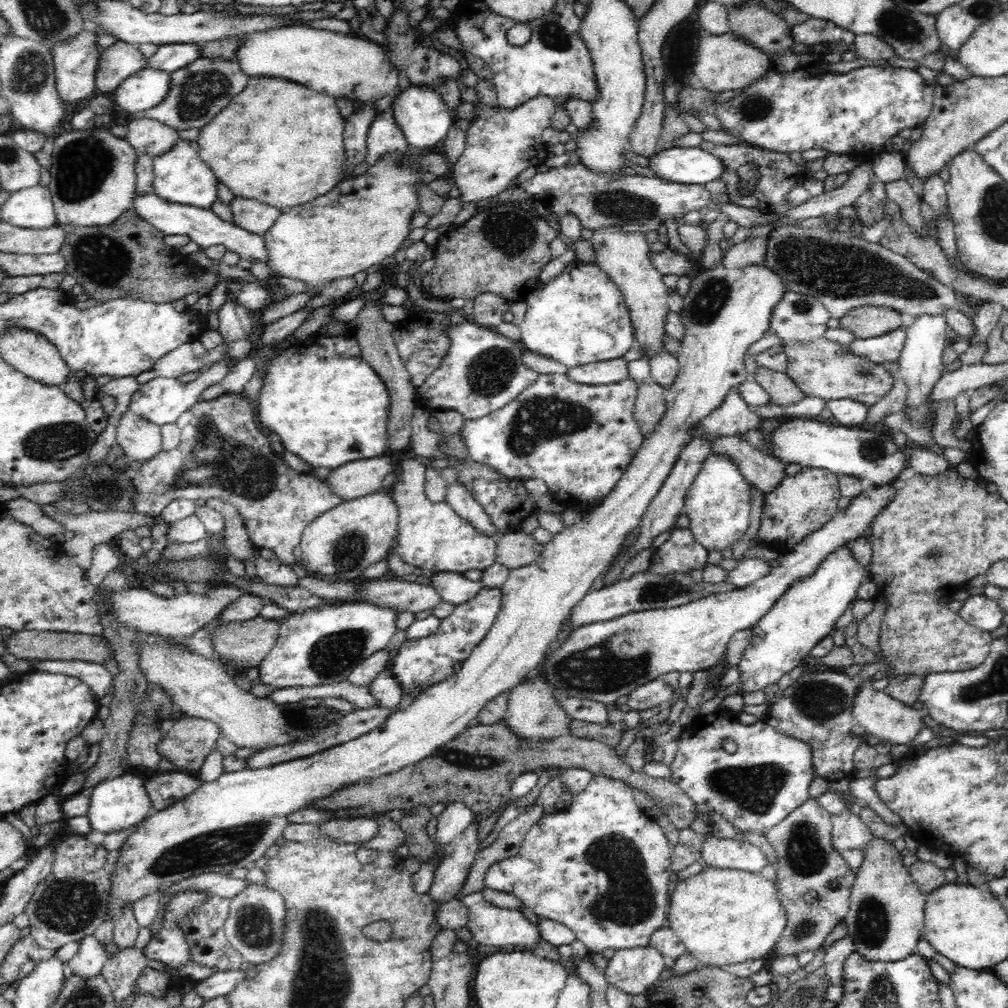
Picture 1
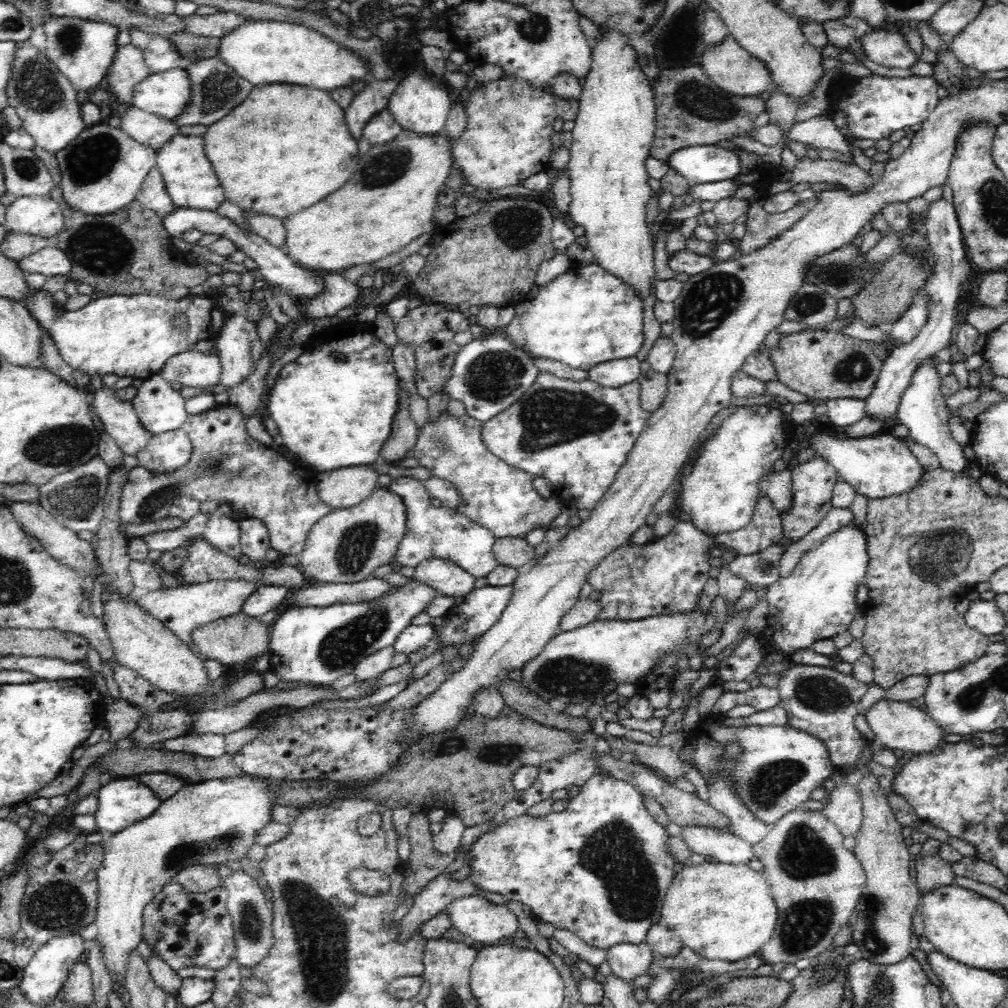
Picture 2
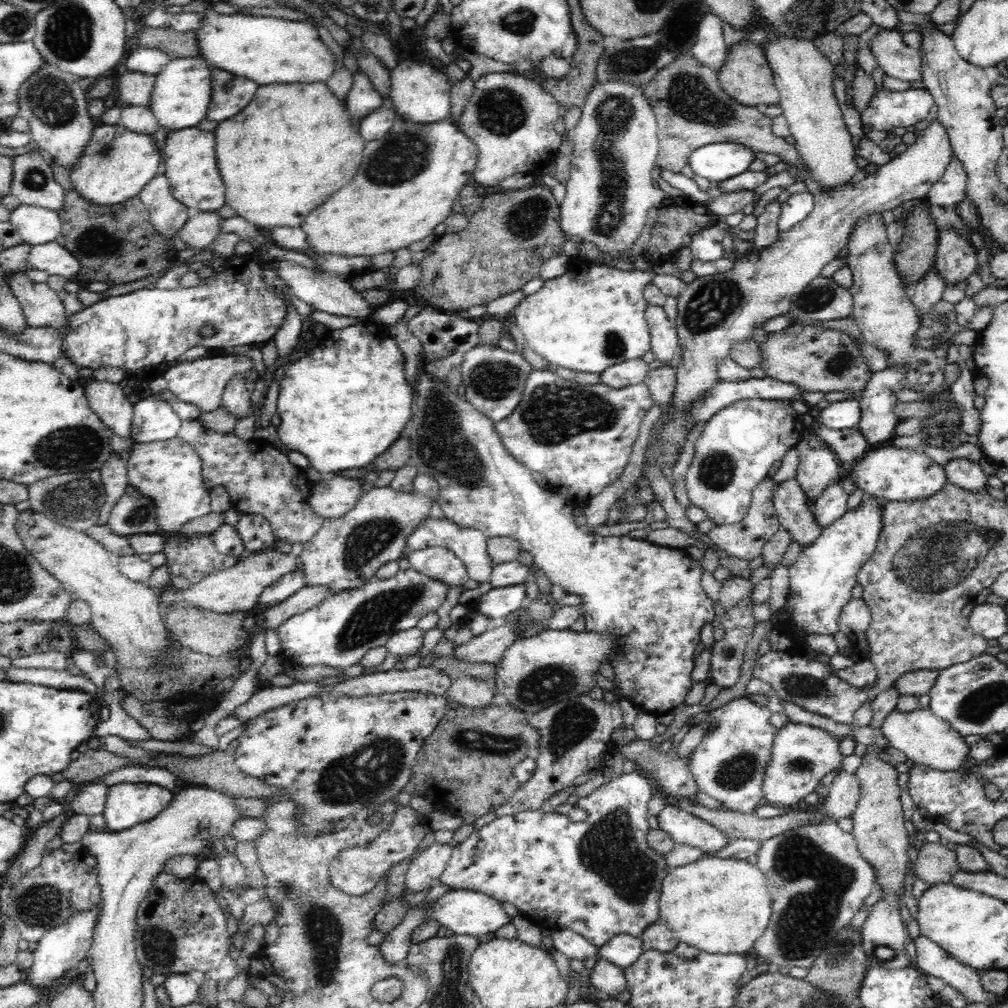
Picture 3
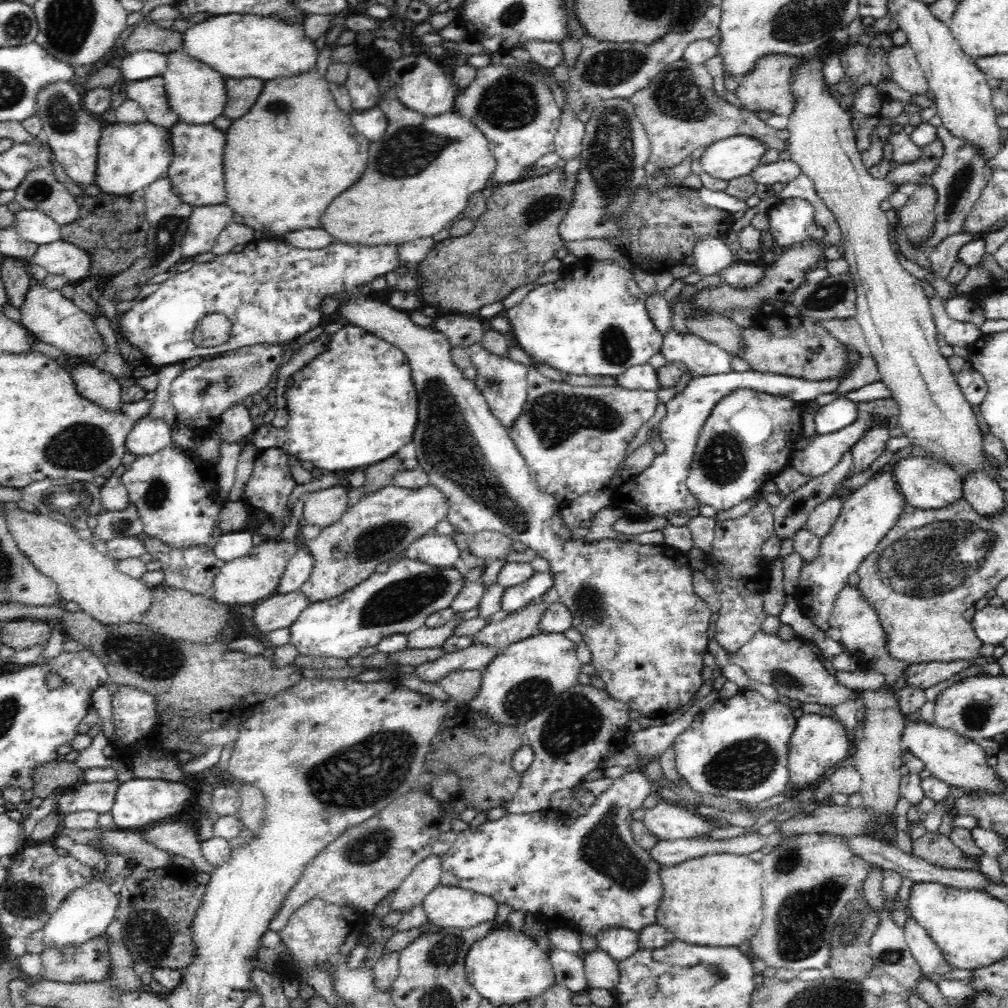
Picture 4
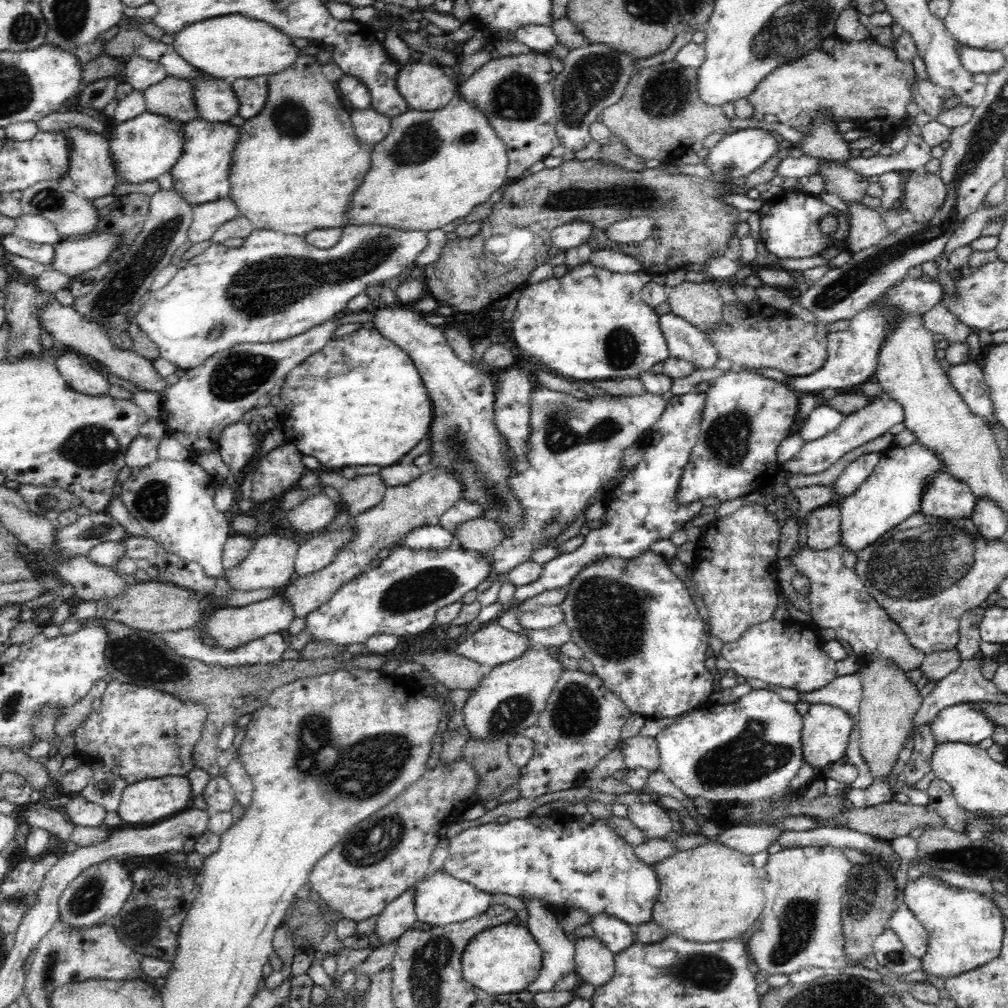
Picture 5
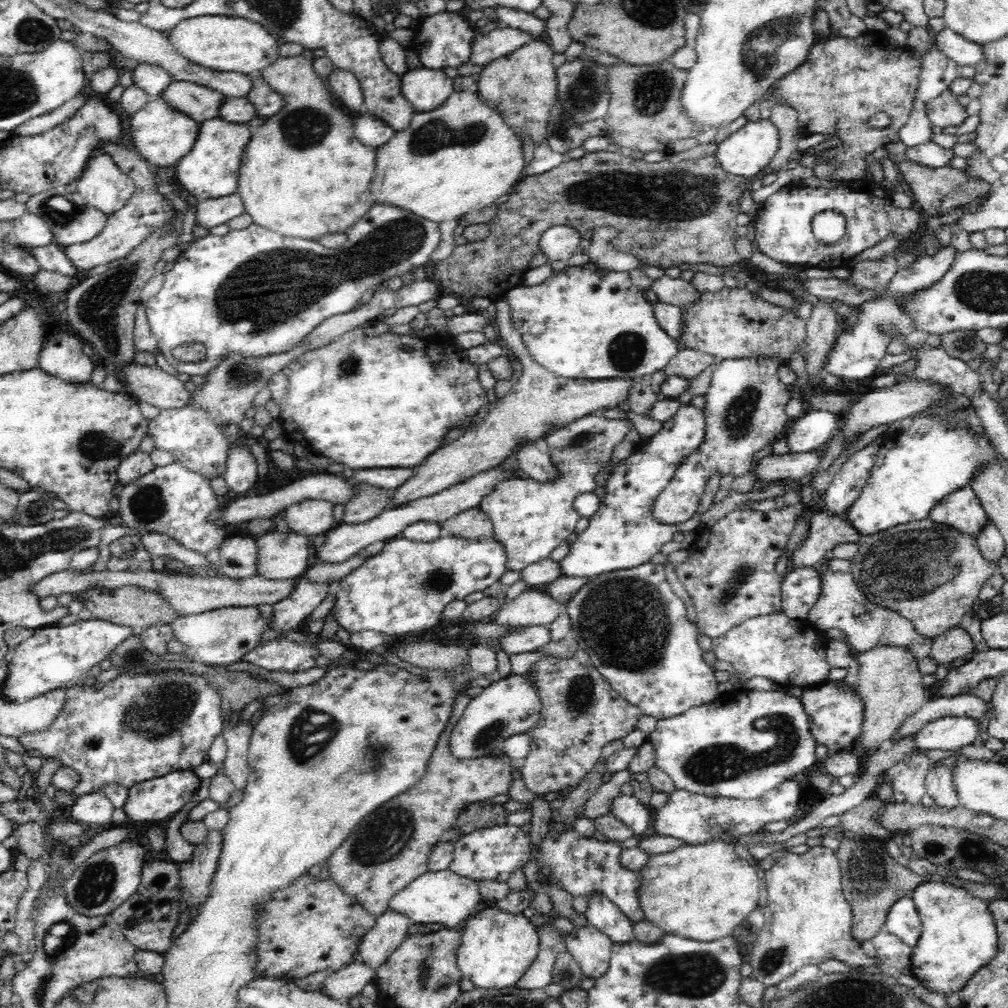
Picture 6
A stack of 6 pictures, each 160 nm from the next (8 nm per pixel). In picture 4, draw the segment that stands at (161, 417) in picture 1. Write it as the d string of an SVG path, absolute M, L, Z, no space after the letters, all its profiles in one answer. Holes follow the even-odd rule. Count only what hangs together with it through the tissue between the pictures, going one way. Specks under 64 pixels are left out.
M146 413L141 420L133 424L126 440L127 451L138 456L152 456L173 442L173 427L160 418Z

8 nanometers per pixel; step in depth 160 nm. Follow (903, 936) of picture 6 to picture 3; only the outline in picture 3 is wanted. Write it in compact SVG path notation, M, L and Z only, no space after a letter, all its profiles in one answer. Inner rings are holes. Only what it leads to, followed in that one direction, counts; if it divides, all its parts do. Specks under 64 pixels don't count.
M919 935L914 941L917 949L917 961L914 964L924 974L932 975L952 987L959 996L970 1004L983 1002L992 1007L997 995L988 992L980 979L980 974L972 967L966 967L951 959L940 946L924 935Z

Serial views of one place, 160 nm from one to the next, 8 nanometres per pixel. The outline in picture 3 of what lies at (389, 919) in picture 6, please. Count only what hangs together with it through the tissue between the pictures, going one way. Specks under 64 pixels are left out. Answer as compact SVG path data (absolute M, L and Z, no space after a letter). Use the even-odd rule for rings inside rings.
M436 841L422 851L409 865L405 874L405 890L420 892L438 883L451 856L452 845Z

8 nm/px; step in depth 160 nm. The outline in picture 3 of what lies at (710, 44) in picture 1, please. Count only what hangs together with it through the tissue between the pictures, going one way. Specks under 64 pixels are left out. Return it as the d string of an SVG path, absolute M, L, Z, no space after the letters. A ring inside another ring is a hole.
M734 45L728 52L720 73L717 74L721 88L746 107L765 108L781 102L780 93L777 92L777 86L774 84L773 69L770 68L765 54L760 46Z

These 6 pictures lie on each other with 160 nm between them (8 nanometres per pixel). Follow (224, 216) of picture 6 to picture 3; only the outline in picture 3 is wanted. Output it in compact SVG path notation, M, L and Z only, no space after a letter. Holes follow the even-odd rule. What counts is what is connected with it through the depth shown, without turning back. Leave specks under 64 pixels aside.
M200 211L186 221L177 236L189 244L190 249L194 249L198 253L209 250L209 244L212 244L221 232L221 220L218 211L214 211L214 213L212 211Z

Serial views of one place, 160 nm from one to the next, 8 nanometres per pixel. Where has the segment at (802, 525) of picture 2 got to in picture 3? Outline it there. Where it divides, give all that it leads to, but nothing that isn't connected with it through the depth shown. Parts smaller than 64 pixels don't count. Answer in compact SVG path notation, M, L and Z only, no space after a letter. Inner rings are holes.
M803 439L796 448L800 456L796 481L810 499L811 507L816 505L818 498L828 486L840 480L839 475L844 475L844 472L828 444L812 449Z

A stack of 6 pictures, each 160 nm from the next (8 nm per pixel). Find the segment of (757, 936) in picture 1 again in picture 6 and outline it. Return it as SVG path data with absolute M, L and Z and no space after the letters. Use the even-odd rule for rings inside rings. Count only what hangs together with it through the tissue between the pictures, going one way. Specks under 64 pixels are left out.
M722 839L699 845L683 844L672 852L652 855L637 871L637 878L639 906L646 920L660 926L665 934L678 934L689 940L694 936L696 941L714 941L732 934L734 928L759 906L763 896L762 873L736 854L734 842L722 842Z

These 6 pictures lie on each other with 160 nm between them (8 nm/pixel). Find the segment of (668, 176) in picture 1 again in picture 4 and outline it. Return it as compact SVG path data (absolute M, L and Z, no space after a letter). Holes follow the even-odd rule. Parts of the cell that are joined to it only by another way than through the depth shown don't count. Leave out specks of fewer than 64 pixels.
M754 136L726 137L707 146L700 158L701 170L720 180L732 180L749 175L766 152L762 141Z

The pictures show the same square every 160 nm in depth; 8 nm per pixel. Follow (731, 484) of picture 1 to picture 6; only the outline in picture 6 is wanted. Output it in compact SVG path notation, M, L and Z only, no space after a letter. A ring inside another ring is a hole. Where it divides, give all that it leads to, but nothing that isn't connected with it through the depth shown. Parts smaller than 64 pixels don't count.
M759 355L752 357L735 357L734 359L720 360L720 364L713 370L710 387L705 395L706 440L701 450L688 456L687 460L678 468L675 478L667 485L653 505L653 516L663 525L676 525L689 520L697 511L704 489L710 478L716 474L726 477L729 474L740 478L749 474L756 464L754 456L765 446L778 441L782 428L786 425L789 416L786 414L786 404L796 394L778 378L776 369L780 365L777 355Z

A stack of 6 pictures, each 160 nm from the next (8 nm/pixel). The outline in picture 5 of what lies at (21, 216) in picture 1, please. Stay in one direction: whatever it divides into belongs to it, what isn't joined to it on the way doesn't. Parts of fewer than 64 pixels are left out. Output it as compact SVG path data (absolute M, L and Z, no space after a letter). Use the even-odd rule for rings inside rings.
M24 213L15 218L13 235L38 245L54 246L62 241L59 232L50 220L30 213Z

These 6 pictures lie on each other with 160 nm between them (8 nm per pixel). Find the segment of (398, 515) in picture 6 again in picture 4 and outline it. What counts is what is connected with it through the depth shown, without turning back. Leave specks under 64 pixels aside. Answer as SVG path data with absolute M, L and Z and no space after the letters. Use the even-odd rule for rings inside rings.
M302 543L299 549L290 558L288 567L282 576L281 583L278 584L276 593L286 594L288 592L299 591L308 581L314 568L314 559L308 549Z

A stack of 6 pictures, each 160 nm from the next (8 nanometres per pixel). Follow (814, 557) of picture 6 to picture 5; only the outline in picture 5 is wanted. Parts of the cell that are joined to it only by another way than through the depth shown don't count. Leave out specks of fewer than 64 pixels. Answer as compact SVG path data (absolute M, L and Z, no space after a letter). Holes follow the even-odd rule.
M837 504L816 508L806 522L807 550L828 551L839 548L841 540L841 515Z

